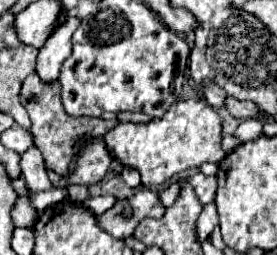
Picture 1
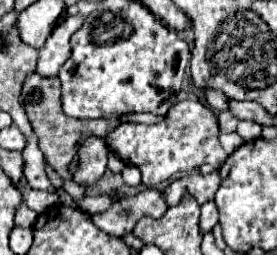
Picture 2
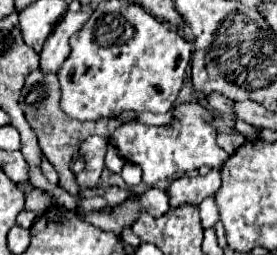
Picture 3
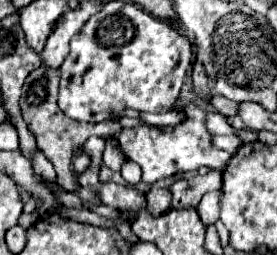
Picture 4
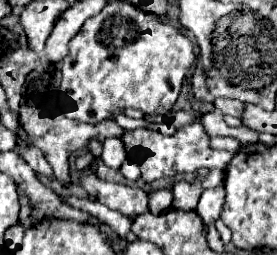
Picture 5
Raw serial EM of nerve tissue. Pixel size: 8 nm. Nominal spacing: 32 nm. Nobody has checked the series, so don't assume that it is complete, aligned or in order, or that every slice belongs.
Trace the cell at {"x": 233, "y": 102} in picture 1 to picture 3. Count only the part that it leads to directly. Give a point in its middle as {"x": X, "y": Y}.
{"x": 251, "y": 112}

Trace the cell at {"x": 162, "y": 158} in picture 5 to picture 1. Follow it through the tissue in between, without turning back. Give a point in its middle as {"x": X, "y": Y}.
{"x": 190, "y": 133}

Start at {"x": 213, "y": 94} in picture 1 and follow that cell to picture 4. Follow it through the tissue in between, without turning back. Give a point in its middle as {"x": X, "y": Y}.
{"x": 228, "y": 108}

